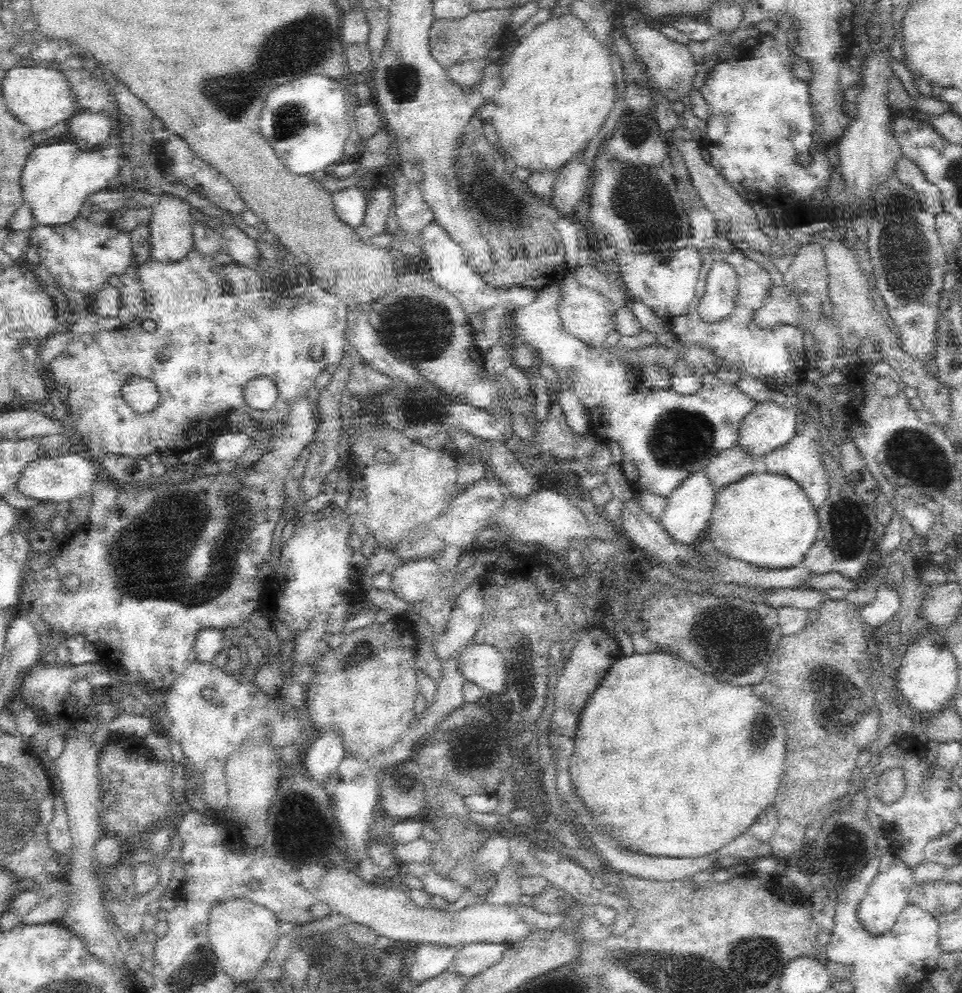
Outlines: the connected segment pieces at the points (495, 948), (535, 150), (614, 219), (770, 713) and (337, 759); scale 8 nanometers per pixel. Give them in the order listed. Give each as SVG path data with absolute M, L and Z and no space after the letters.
M472 943L461 946L456 952L453 969L449 971L457 972L466 977L480 974L494 964L497 964L504 956L507 945L490 943Z
M567 10L557 11L532 32L516 38L510 60L500 68L499 91L476 112L484 124L494 127L502 145L501 151L511 156L516 166L531 173L540 170L554 172L585 152L590 139L598 134L616 102L616 72L610 65L611 52L607 43L592 36L584 22Z
M610 134L606 136L606 138L601 142L599 146L597 155L593 160L593 167L591 172L591 191L588 195L588 202L586 206L588 206L588 220L590 220L590 224L588 224L588 228L594 230L599 234L600 242L610 242L610 251L618 252L624 249L640 251L640 252L666 252L666 250L672 250L686 248L689 246L689 240L691 239L691 230L692 227L689 223L688 212L686 212L684 204L681 203L680 195L678 191L676 191L676 182L674 176L672 175L672 171L670 169L664 169L661 166L651 166L646 167L644 165L636 165L636 164L626 164L620 159L616 159L616 157L612 157L609 152L608 147L608 138Z
M656 648L651 652L652 654L635 652L631 656L623 655L619 658L610 666L598 688L588 699L587 705L581 710L573 736L574 748L568 757L574 792L582 806L590 812L594 825L600 826L602 832L622 849L655 857L696 858L696 856L709 855L723 848L729 841L735 840L742 832L746 832L754 824L754 820L758 819L760 812L774 802L776 788L784 772L784 752L786 752L784 724L780 724L780 718L768 704L764 704L764 700L754 696L753 688L718 684L712 676L708 674L702 676L700 670L692 668L684 660L678 660Z
M326 730L314 733L311 743L306 748L304 767L310 774L309 779L315 780L319 787L332 778L340 762L347 756L339 734Z

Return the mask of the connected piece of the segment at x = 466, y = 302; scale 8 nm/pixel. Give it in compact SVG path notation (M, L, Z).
M431 222L424 228L422 237L418 240L421 252L429 261L428 267L432 280L451 292L462 304L462 308L467 314L480 315L486 309L492 308L500 303L508 303L510 307L521 307L531 303L536 296L537 290L534 288L524 288L523 286L511 286L506 289L490 286L482 276L467 265L464 249L437 223Z

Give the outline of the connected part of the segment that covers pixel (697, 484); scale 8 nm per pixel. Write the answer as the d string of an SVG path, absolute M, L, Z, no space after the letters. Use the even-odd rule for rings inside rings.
M704 472L690 476L681 483L666 499L660 515L661 527L676 541L685 545L697 545L707 528L709 516L715 501L715 486L708 481Z

